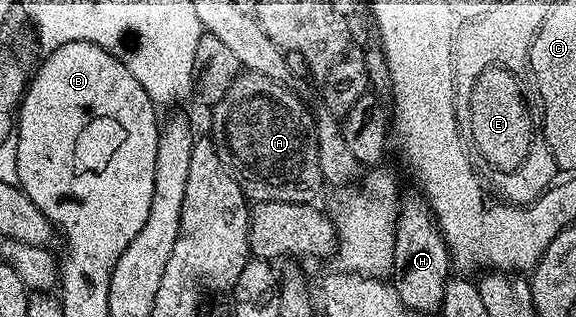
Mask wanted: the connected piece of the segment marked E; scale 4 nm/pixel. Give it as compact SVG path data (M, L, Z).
M492 65L482 73L472 89L469 99L468 133L481 157L504 175L513 174L527 162L532 151L532 112L519 98L518 88L501 66Z

